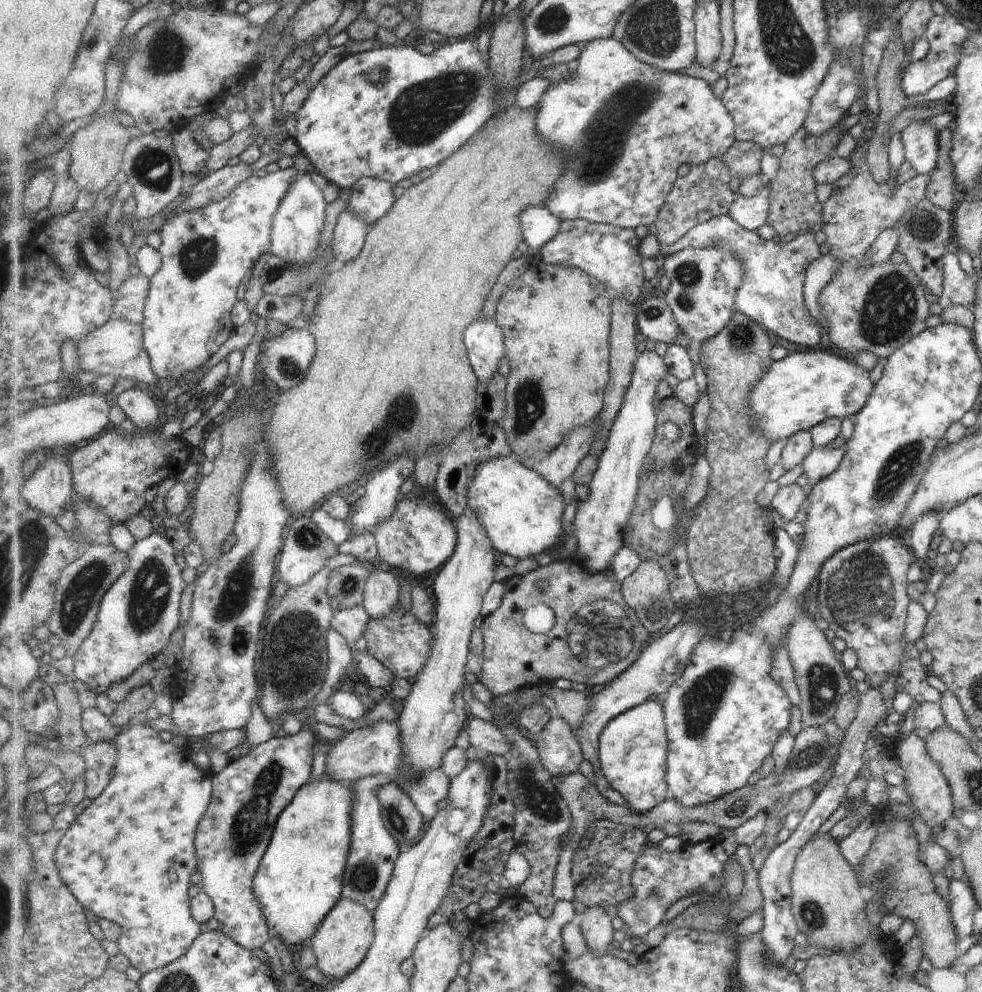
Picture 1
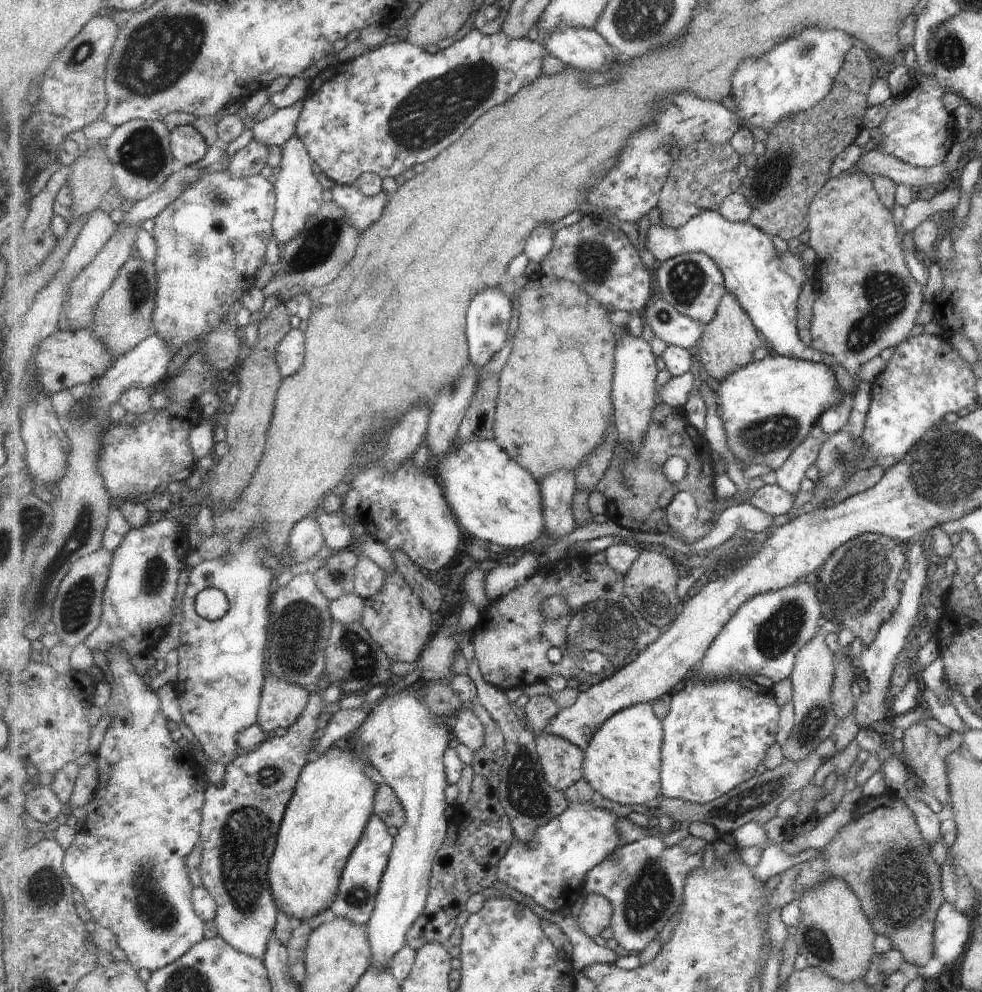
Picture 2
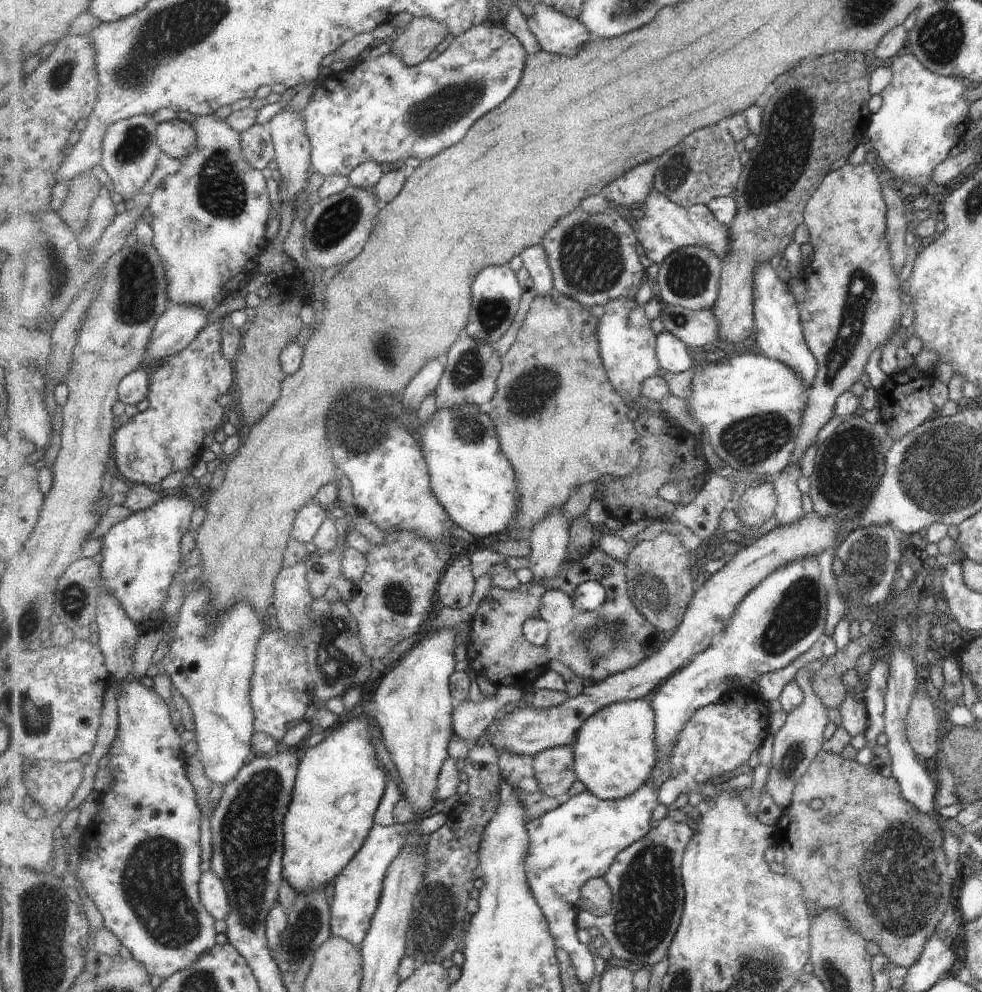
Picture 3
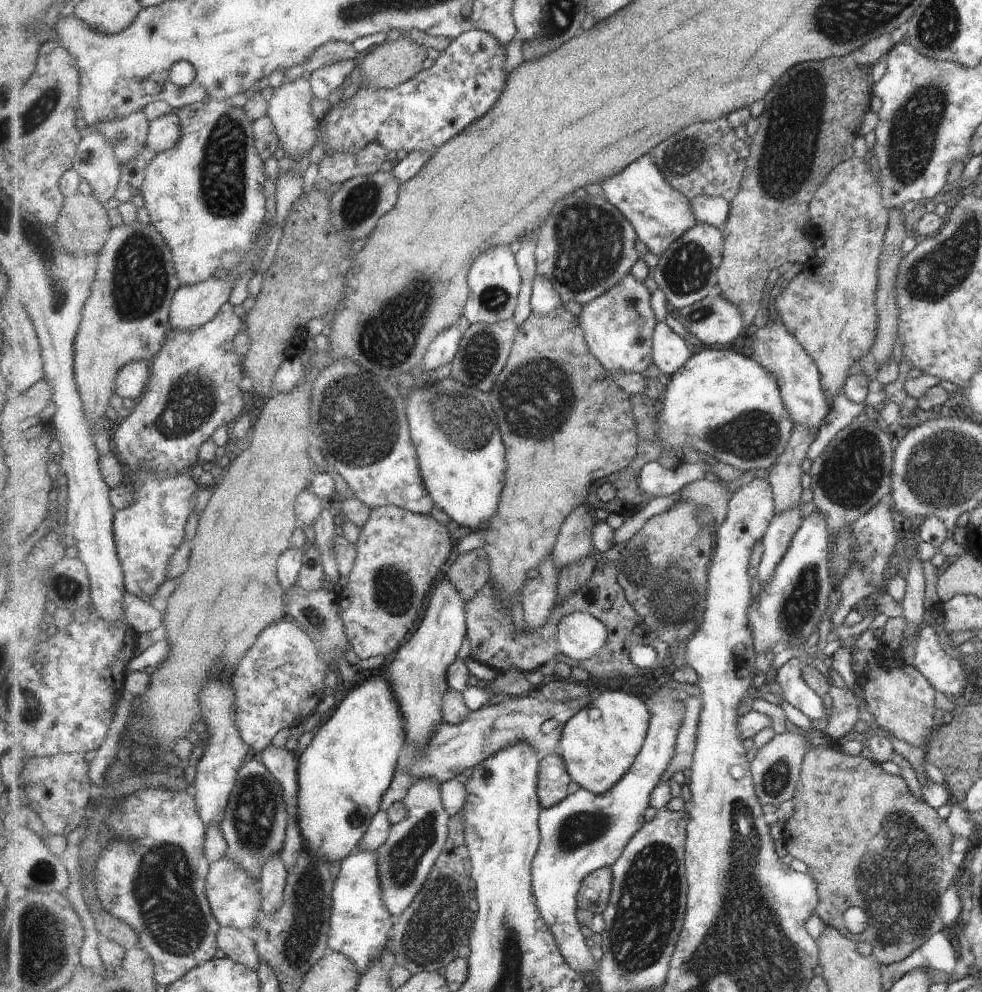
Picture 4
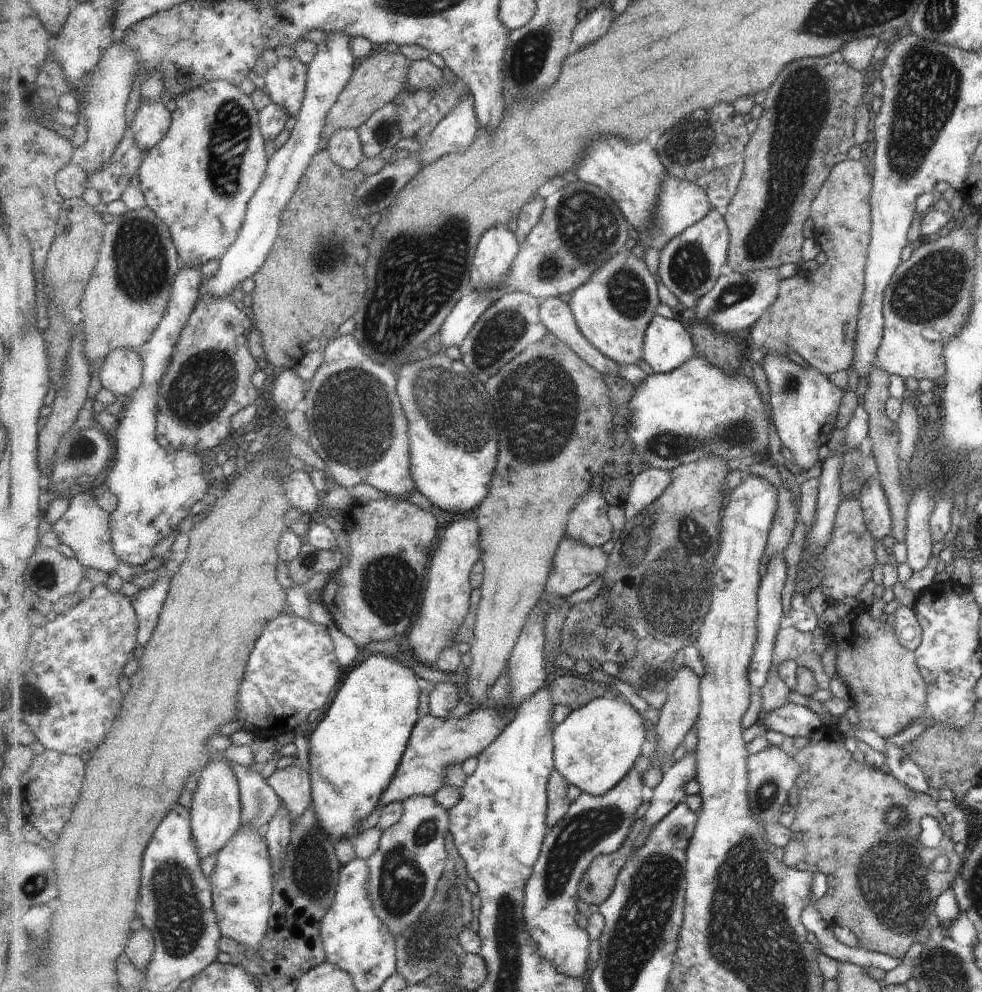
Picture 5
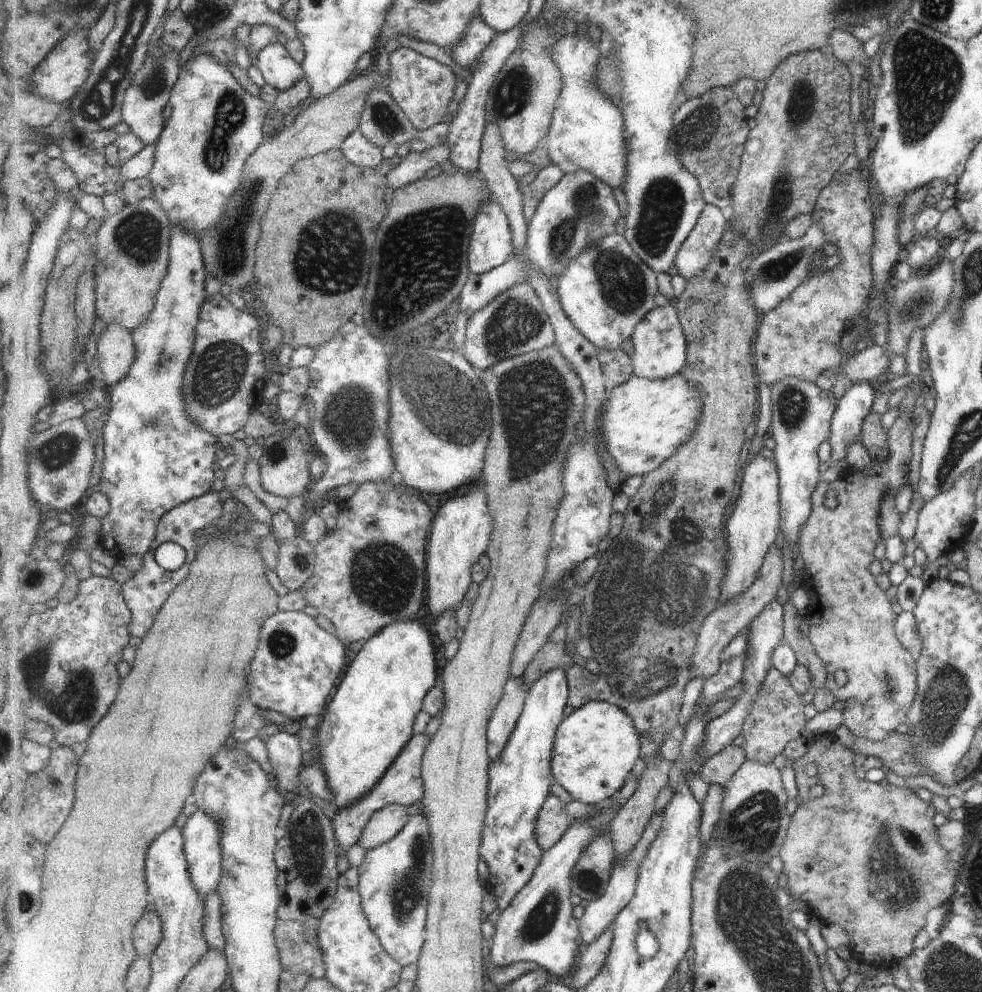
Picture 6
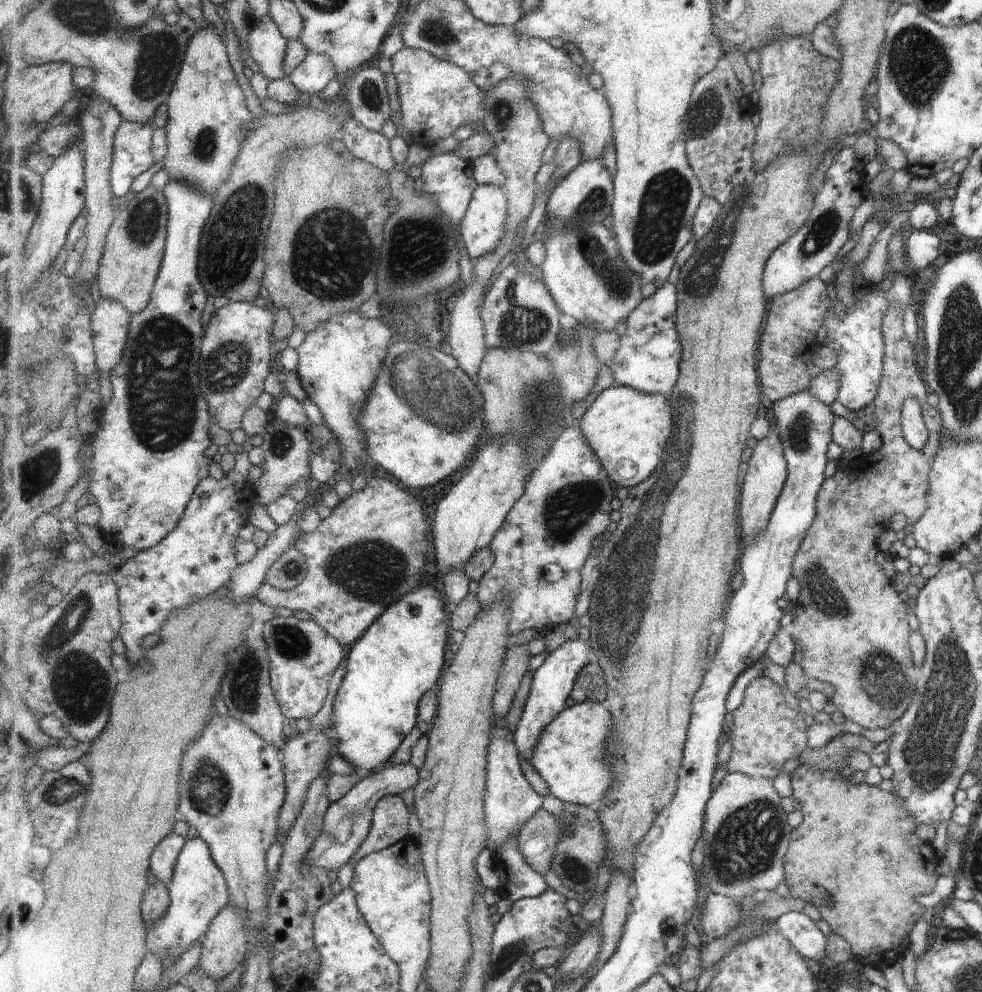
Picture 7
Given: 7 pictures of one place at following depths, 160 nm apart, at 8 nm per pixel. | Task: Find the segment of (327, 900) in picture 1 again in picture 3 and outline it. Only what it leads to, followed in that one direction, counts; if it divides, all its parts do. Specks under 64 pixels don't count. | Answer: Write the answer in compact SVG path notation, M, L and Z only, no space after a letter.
M359 716L351 718L326 734L323 742L309 747L305 752L296 776L292 803L284 818L284 880L296 893L308 893L325 887L335 881L356 858L375 825L376 812L387 788L387 773L377 758L369 724L365 720L360 720Z

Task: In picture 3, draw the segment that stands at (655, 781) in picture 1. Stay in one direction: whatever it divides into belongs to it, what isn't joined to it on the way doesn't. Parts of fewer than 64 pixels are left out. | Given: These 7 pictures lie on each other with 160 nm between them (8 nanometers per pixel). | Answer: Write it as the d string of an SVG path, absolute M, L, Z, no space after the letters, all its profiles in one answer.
M647 700L623 701L612 704L611 707L605 707L603 711L600 710L584 722L584 726L578 733L577 742L573 746L576 752L574 768L579 780L595 796L606 801L626 799L635 795L655 775L655 764L659 760L656 734L656 712Z

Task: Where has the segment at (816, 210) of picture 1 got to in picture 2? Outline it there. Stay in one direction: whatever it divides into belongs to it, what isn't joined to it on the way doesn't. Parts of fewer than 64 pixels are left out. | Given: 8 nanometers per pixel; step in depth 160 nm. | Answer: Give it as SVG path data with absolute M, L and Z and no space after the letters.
M855 44L849 50L841 71L835 76L832 90L815 107L786 119L769 131L764 155L748 171L741 192L752 204L754 211L749 223L753 223L771 238L778 235L788 241L799 238L807 228L805 212L815 193L827 180L827 170L837 152L841 152L861 130L866 96L872 85L868 50Z

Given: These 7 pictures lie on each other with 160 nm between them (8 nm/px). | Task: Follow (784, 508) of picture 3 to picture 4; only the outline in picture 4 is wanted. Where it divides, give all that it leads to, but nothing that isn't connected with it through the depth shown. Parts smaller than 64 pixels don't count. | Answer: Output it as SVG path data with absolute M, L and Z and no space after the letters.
M799 505L792 509L776 513L768 531L762 538L763 554L757 565L758 578L764 587L776 573L779 564L782 563L785 553L790 547L793 537L801 528L801 508Z

